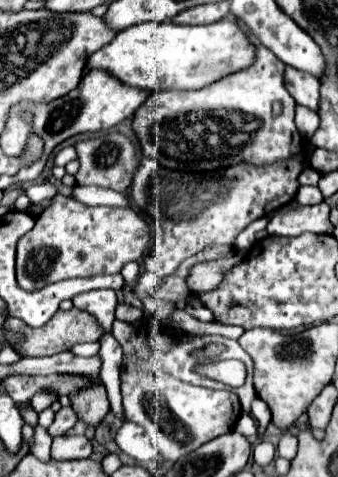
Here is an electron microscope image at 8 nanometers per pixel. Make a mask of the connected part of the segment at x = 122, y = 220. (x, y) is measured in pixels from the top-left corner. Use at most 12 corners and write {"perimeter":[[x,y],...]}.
{"perimeter":[[57,195],[17,245],[35,291],[149,251],[131,207]]}

